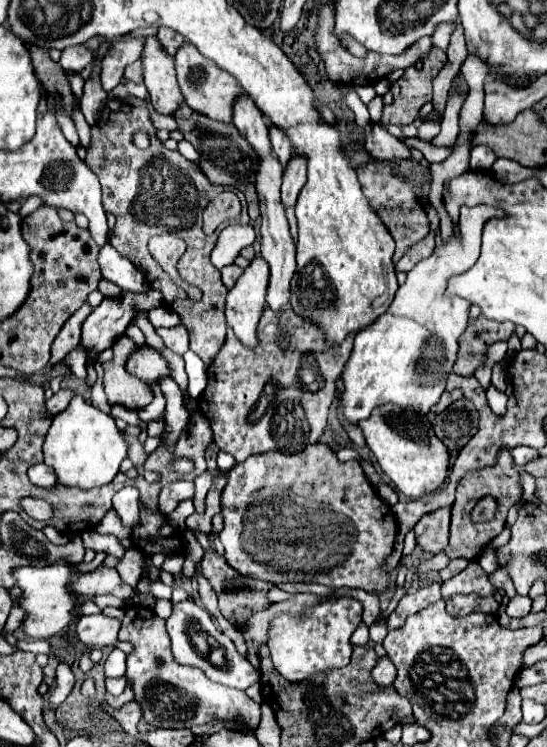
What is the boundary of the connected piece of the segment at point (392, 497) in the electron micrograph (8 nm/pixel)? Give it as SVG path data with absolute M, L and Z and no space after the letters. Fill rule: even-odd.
M381 481L381 483L377 485L377 493L385 499L385 503L389 503L389 505L395 505L395 503L397 503L397 493L395 493L385 481Z

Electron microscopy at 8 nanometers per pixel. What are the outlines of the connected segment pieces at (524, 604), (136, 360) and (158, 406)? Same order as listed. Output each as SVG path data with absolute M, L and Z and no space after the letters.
M515 595L507 605L507 615L515 617L515 619L529 615L529 611L531 611L531 599L523 597L523 595Z
M149 345L137 347L137 351L127 361L127 371L143 379L145 383L157 381L161 375L169 375L169 367L159 351L151 349Z
M155 383L151 386L151 388L155 393L153 401L145 408L137 411L137 413L139 412L139 418L146 423L149 423L153 420L160 420L165 414L166 399L164 398L159 385Z

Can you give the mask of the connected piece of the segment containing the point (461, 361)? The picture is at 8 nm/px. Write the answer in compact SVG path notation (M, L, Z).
M479 317L479 319L471 319L467 323L465 333L459 337L459 351L457 351L457 361L453 365L453 371L457 375L473 375L475 369L479 369L485 363L487 357L487 349L501 341L511 337L515 325L509 325L509 321L505 323L497 323L497 321L489 321L487 317Z

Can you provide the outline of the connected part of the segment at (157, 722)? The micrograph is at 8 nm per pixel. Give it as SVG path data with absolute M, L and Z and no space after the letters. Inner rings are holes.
M127 605L121 609L107 607L105 615L117 617L123 621L119 631L119 641L135 643L135 651L127 657L127 679L135 687L135 699L143 705L143 717L147 723L163 729L191 729L215 719L219 721L241 721L249 731L255 731L261 719L261 709L255 701L247 697L245 691L229 689L219 683L213 683L205 677L201 669L179 665L171 659L171 641L165 629L165 619L157 617L153 609L141 605ZM157 659L163 659L163 665L157 667Z

